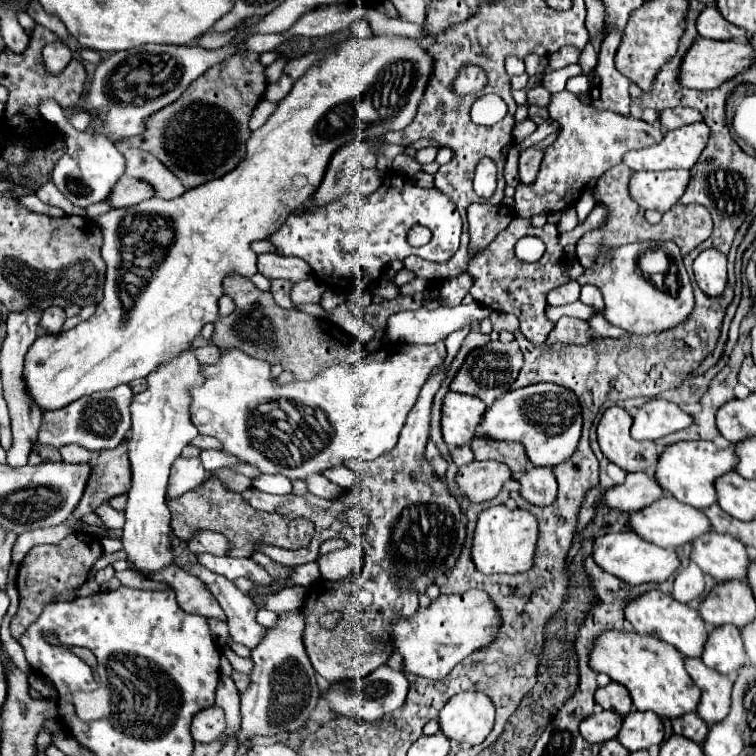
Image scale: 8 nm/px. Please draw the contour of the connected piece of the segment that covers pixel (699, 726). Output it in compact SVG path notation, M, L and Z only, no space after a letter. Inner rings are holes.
M687 714L687 718L679 718L679 722L673 722L673 732L689 738L697 744L703 744L703 740L707 738L709 726L703 726L703 722L699 722L697 714Z

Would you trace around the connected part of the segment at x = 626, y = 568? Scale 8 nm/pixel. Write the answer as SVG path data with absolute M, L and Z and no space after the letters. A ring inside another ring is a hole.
M611 532L611 534L597 538L593 542L593 558L603 570L607 570L609 574L615 574L619 580L623 580L631 586L645 584L645 582L661 584L671 574L675 574L675 570L681 566L681 560L675 550L667 550L657 544L651 544L635 532L617 532L617 534Z

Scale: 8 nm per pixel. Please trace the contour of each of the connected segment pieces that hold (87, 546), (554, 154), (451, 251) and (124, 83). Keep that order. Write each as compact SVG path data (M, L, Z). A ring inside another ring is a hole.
M69 534L63 538L59 544L43 544L35 546L27 552L23 558L19 572L17 572L17 590L19 590L19 610L11 618L11 636L17 640L23 636L23 630L35 618L43 612L43 606L51 602L55 592L65 592L65 590L75 590L83 584L87 572L91 566L97 562L97 558L103 554L101 540L95 538L93 534Z
M563 90L551 94L551 104L547 106L549 116L559 124L561 132L555 144L547 148L537 182L533 186L517 186L515 192L515 212L521 218L533 218L537 214L553 214L571 208L581 198L585 186L591 180L601 178L609 168L621 164L623 154L637 148L647 148L663 140L663 132L655 124L643 120L621 116L615 112L603 112L593 106L583 106L575 100L575 94Z
M387 174L385 182L371 196L347 192L343 198L323 206L321 210L297 212L287 218L269 240L275 244L275 252L281 256L303 258L311 270L319 276L327 276L329 282L347 288L369 288L381 278L385 266L393 260L405 260L407 256L423 256L431 262L447 262L459 250L461 218L455 204L443 198L435 188L419 188L407 178ZM415 226L427 226L433 232L431 244L413 248L407 242L407 232Z
M145 44L133 50L111 54L95 68L89 90L81 102L81 110L93 116L87 130L101 132L113 142L143 134L145 122L153 112L173 104L193 80L205 74L207 68L223 62L231 50L235 50L235 44L219 50L205 50L201 46Z

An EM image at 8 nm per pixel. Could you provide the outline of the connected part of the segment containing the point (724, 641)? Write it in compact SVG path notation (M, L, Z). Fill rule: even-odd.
M721 626L719 630L713 630L701 660L705 666L711 666L725 676L737 674L737 670L747 664L739 630L735 630L735 626Z

